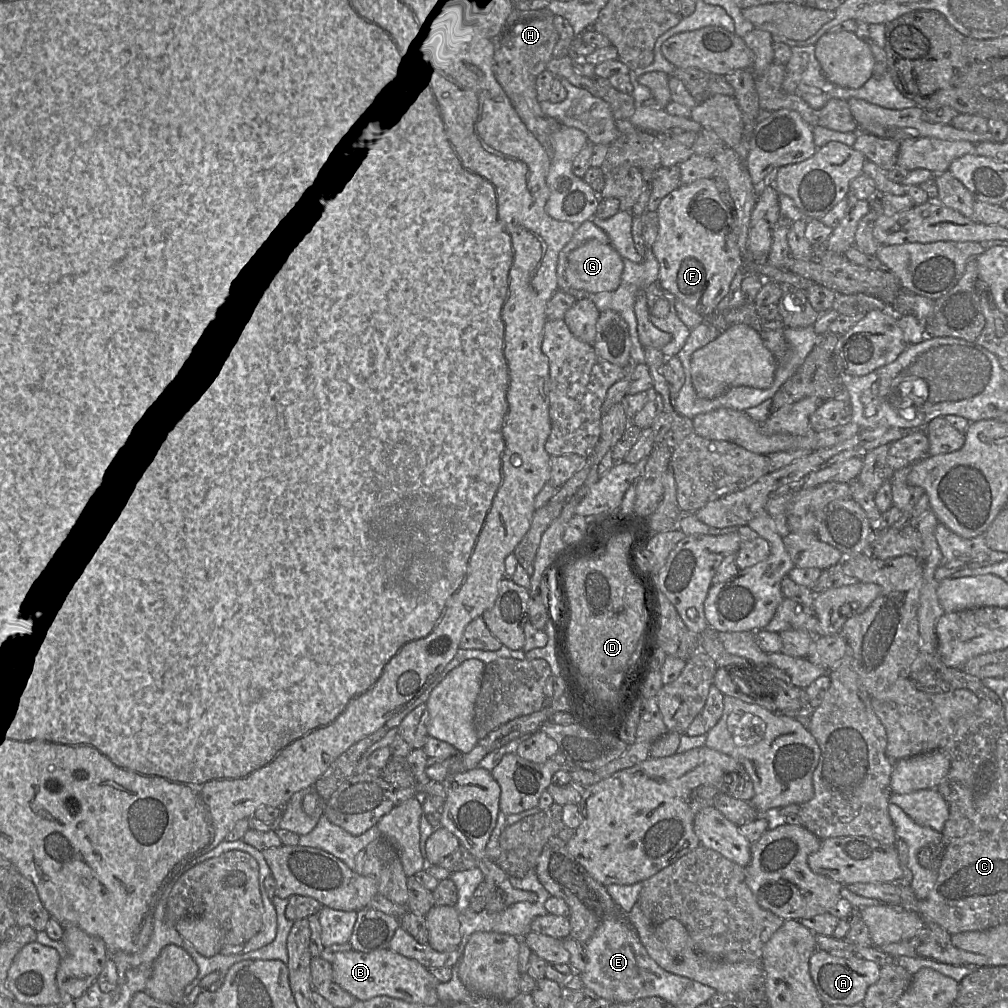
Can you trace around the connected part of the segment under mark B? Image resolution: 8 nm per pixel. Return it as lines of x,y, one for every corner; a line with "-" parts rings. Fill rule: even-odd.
390,949
372,952
343,951
335,953
332,963
333,981
359,1001
366,1001
377,996
389,996
409,1003
428,1006
440,1003
437,986
440,983
418,961
407,958

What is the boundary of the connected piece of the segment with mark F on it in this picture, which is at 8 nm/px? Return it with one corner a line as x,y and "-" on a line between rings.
703,178
681,185
663,198
657,215
659,229
651,249
659,263
658,283
702,317
712,314
727,295
736,273
743,268
743,257
733,230
733,218
721,199
714,180

